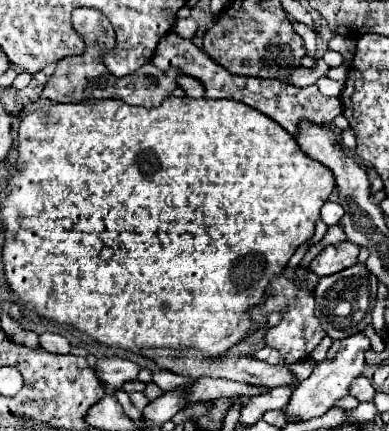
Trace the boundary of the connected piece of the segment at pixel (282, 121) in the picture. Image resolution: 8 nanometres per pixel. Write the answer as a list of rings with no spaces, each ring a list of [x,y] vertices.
[[[168,32],[160,40],[152,62],[160,70],[168,70],[170,66],[174,66],[174,68],[182,70],[182,74],[200,80],[204,90],[206,90],[204,96],[208,96],[208,98],[230,98],[230,100],[238,100],[238,102],[252,106],[254,110],[270,116],[274,122],[278,122],[282,128],[286,128],[292,136],[298,132],[300,120],[312,120],[316,124],[328,124],[338,114],[342,114],[340,100],[322,96],[316,84],[306,86],[306,88],[298,88],[298,86],[292,86],[292,84],[286,84],[280,80],[260,80],[260,78],[246,78],[246,76],[230,74],[226,68],[218,66],[210,56],[206,56],[200,48],[196,48],[190,40],[184,40],[174,32]]]

